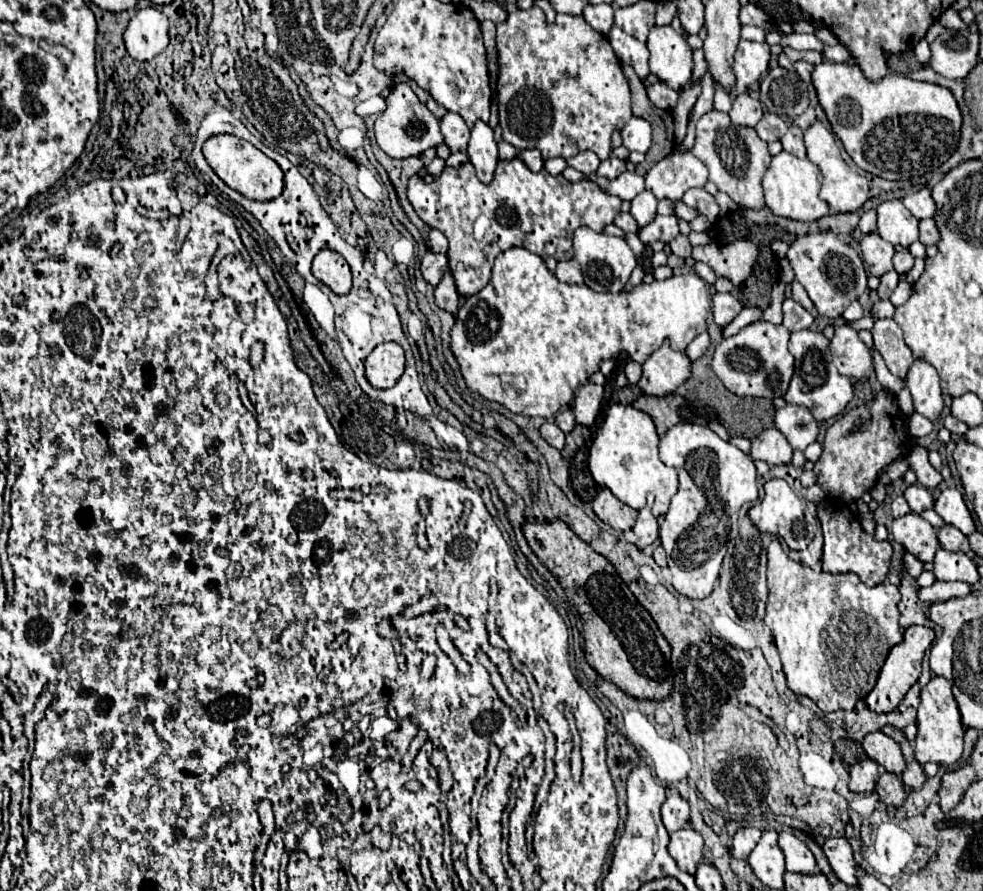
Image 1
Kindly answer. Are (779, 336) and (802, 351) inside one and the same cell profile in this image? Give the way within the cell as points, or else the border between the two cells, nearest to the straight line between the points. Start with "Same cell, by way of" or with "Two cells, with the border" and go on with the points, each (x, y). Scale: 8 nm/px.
Two cells, with the border (784, 397), (785, 393), (787, 392), (787, 389), (789, 388), (794, 373), (794, 357), (788, 348), (790, 341), (790, 333)

